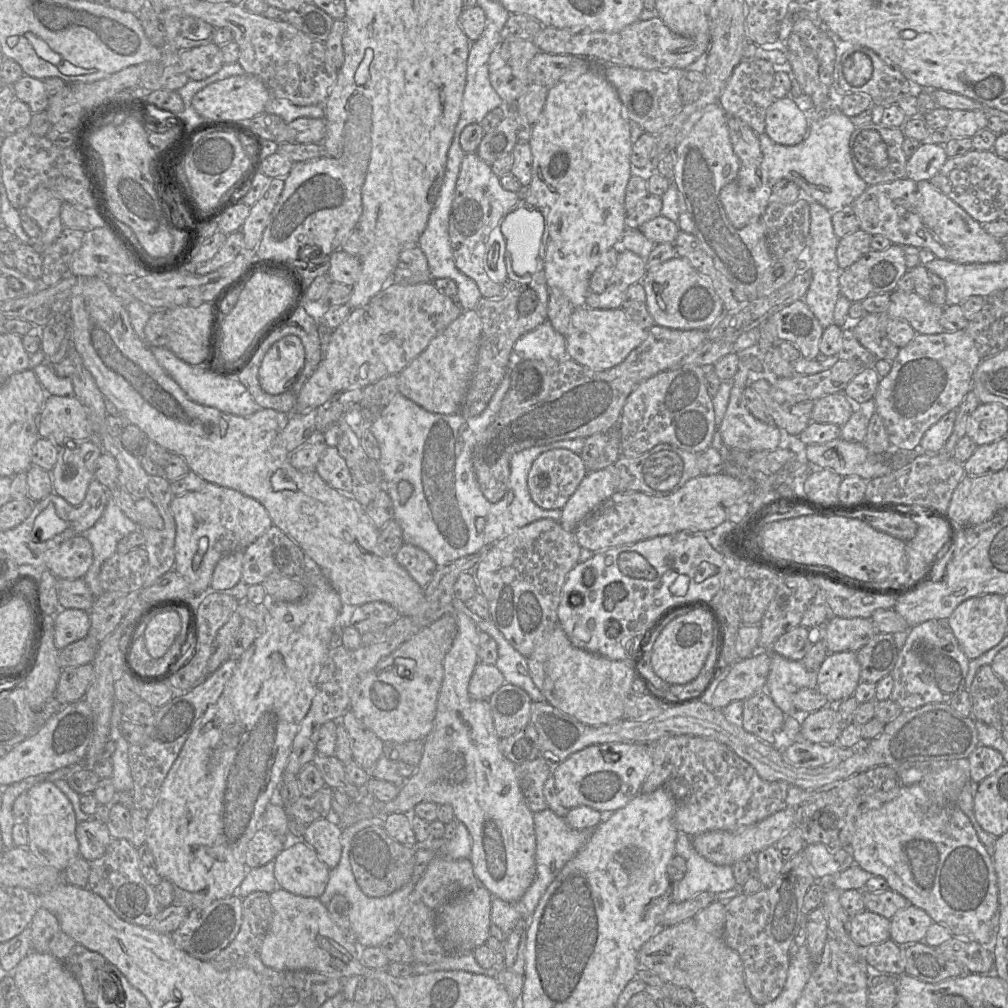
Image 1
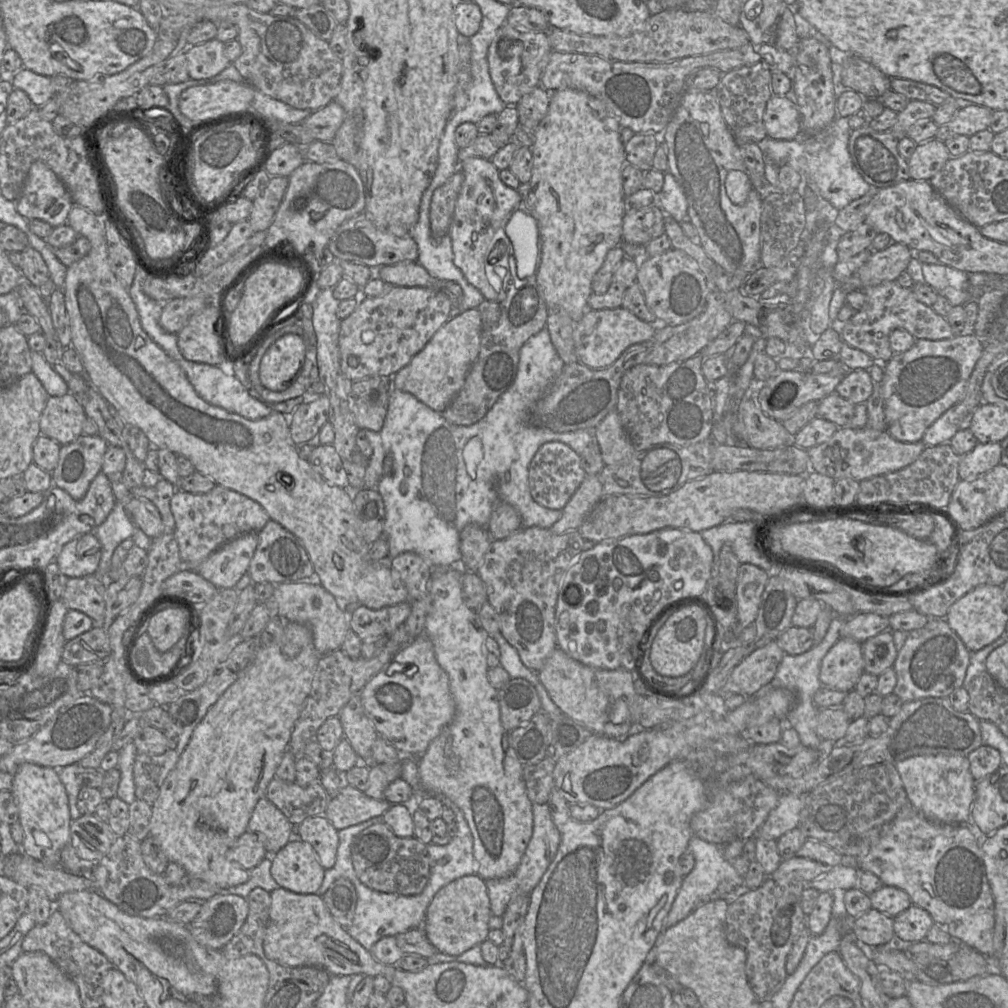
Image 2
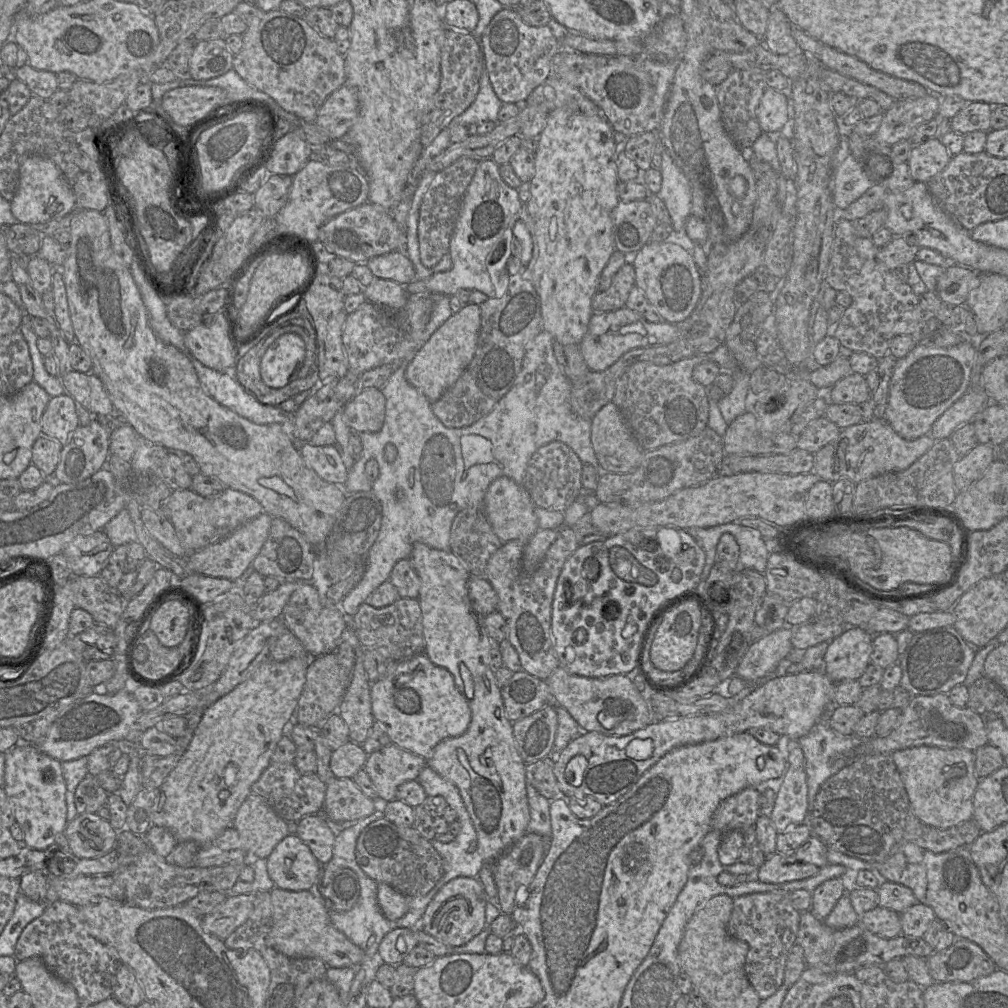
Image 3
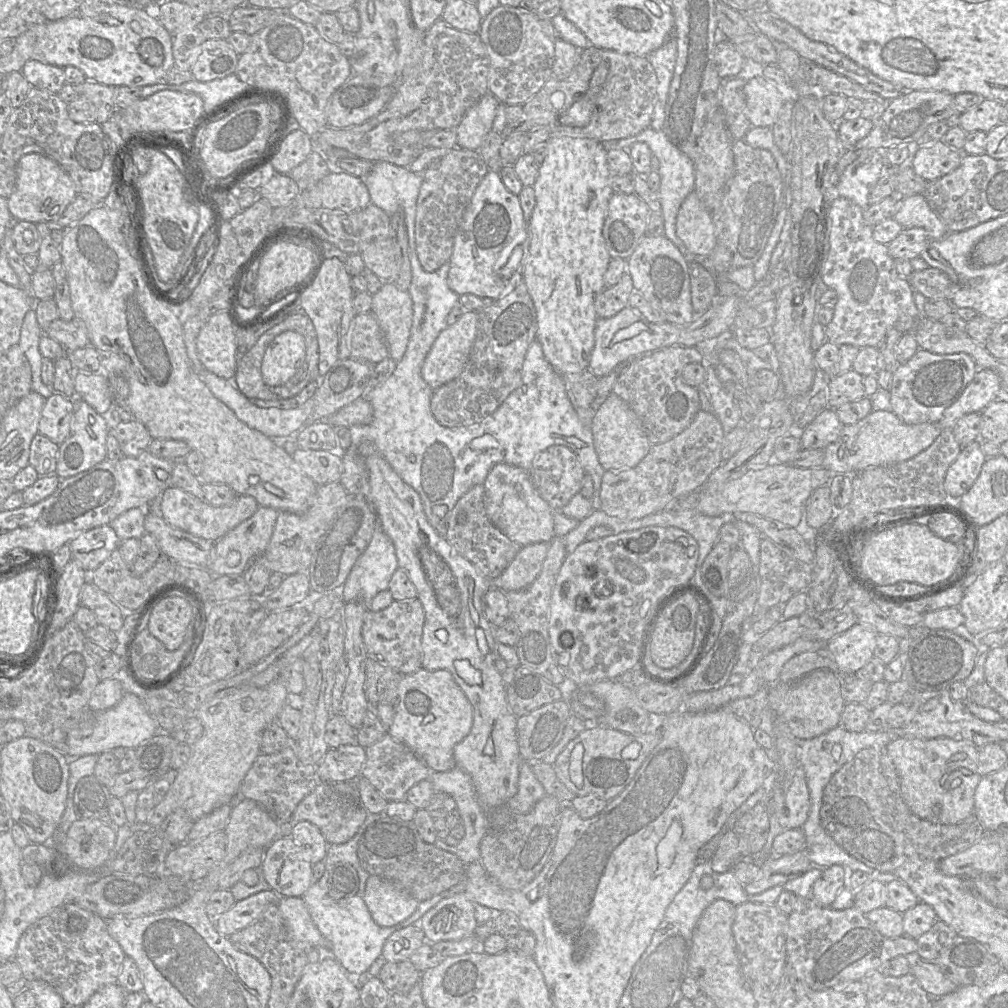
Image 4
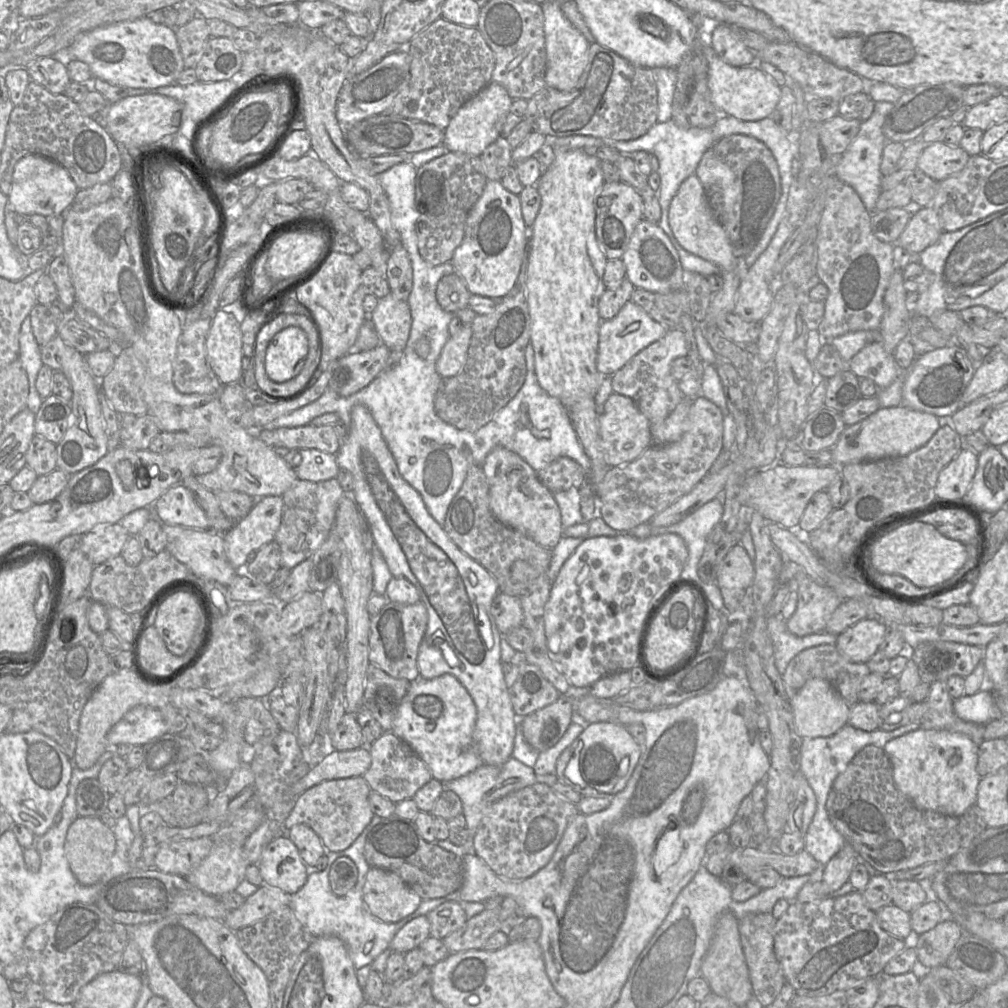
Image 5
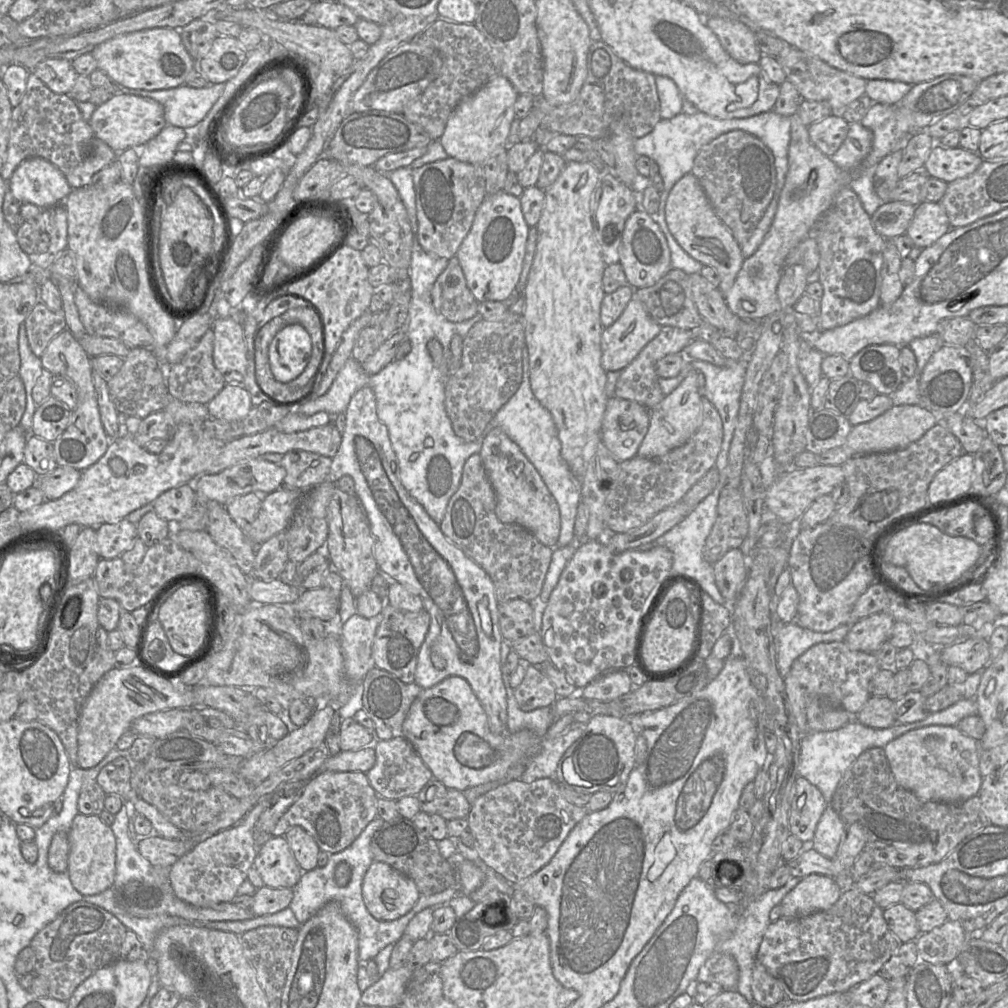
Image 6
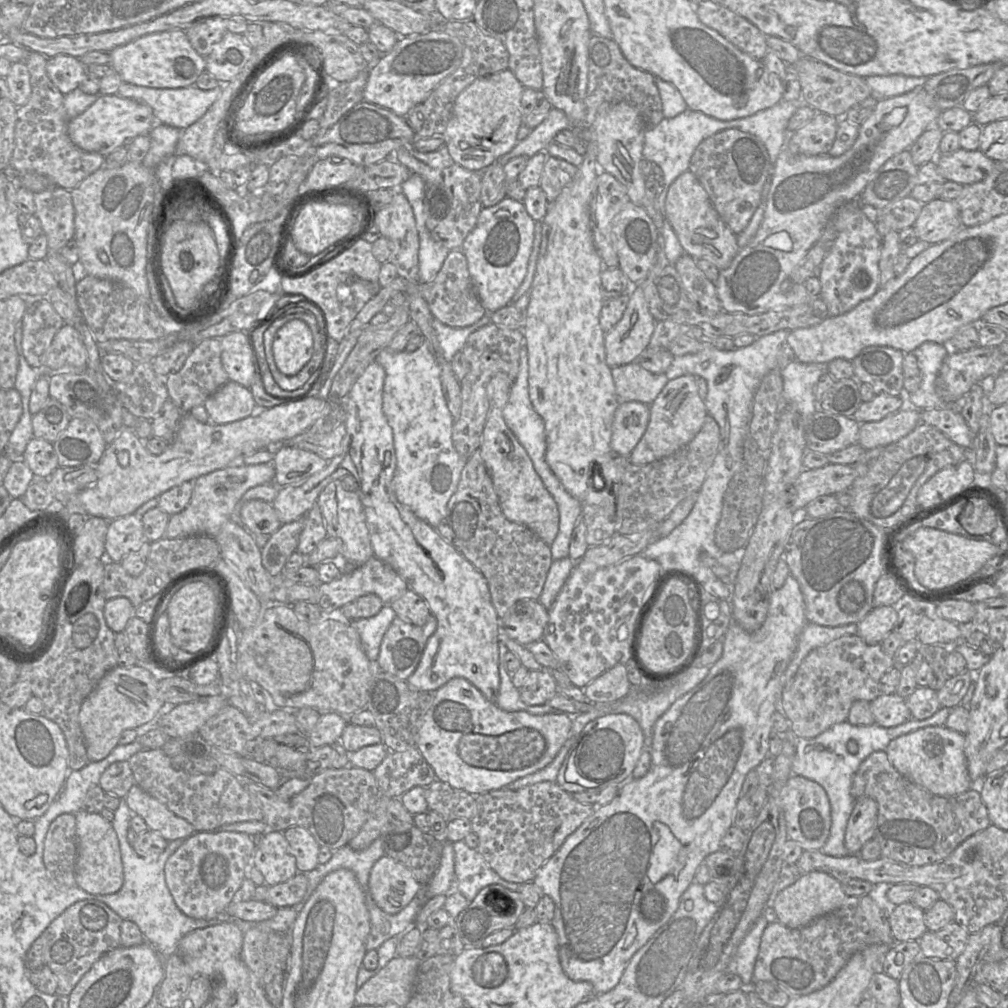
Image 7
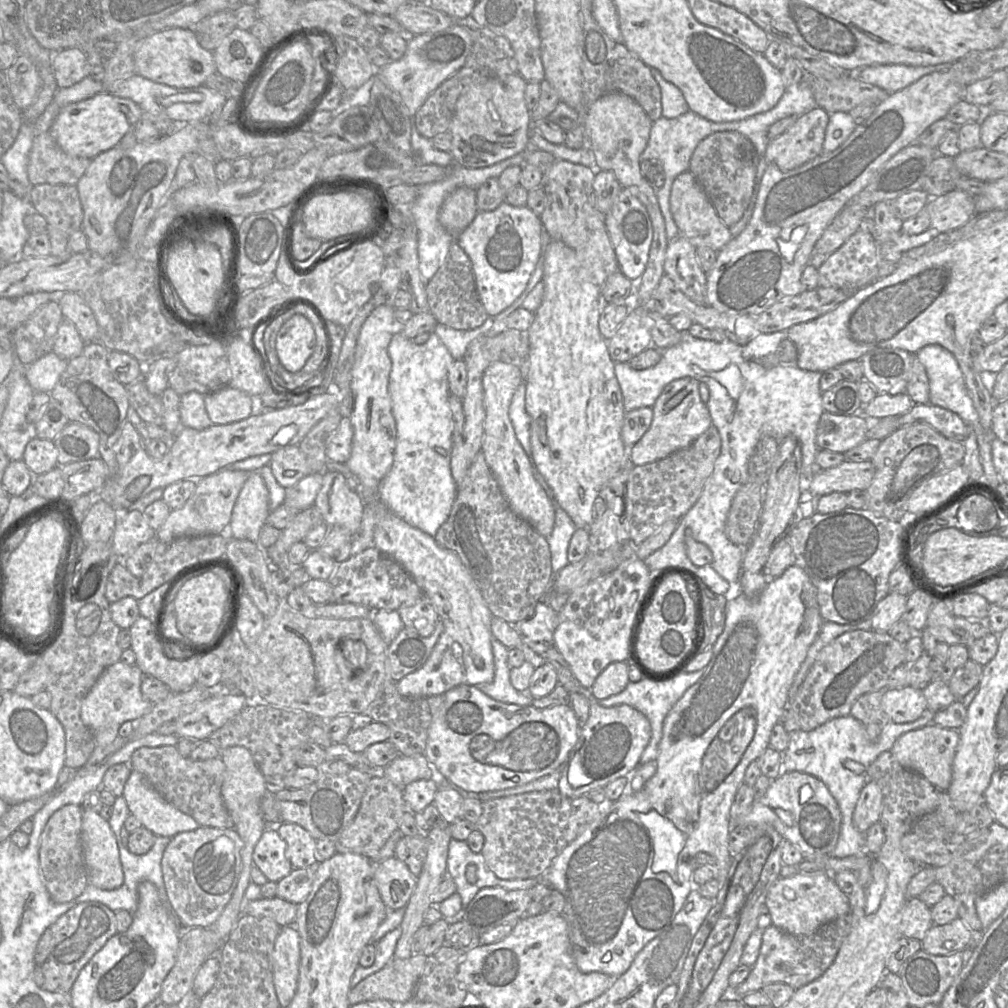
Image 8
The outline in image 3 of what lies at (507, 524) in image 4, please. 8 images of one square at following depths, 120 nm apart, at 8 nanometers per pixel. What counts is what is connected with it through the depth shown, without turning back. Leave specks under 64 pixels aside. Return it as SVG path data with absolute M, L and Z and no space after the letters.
M506 476L498 477L489 485L483 500L485 516L502 543L528 541L535 534L539 529L535 507L525 488Z

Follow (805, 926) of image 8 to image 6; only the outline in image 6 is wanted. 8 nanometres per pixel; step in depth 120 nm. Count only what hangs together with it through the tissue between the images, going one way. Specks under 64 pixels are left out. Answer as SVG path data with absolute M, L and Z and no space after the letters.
M810 874L788 892L780 903L782 917L803 917L831 908L842 894L830 876Z

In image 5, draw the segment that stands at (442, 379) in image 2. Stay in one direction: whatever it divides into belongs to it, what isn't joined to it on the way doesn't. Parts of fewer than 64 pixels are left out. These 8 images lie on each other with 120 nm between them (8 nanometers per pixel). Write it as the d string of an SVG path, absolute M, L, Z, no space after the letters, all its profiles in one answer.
M463 324L459 333L450 336L436 362L442 378L458 375L464 368L472 337L472 324Z

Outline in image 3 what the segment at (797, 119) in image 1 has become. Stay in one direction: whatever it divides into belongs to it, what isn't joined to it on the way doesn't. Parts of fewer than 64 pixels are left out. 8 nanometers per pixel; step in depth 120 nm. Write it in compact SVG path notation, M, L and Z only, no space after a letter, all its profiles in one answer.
M767 87L757 108L757 118L763 133L780 133L788 121L787 98Z

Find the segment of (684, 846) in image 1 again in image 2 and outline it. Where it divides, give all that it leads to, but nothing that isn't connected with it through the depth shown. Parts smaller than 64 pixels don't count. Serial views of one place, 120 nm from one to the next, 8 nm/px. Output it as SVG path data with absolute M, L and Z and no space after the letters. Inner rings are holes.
M693 836L689 841L687 851L693 854L695 865L691 872L683 878L682 885L677 892L672 907L664 919L664 928L671 927L683 920L699 905L716 899L724 899L731 903L751 890L744 885L744 877L738 874L732 861L725 859L723 846ZM722 881L728 881L736 886L736 888L730 893L720 893L718 892L718 885Z

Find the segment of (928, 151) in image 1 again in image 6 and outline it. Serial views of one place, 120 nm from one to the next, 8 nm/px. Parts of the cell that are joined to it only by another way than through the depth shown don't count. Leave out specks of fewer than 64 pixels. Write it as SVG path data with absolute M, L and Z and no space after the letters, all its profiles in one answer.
M936 143L923 170L930 177L950 183L970 176L983 161L976 152L968 151L960 146L946 148Z

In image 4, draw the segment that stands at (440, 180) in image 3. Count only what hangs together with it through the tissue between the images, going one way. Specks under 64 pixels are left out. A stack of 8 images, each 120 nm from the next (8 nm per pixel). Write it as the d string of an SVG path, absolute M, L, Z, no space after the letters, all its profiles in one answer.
M454 147L436 166L424 171L417 199L415 242L419 261L426 272L434 272L449 261L464 211L488 170L478 151Z

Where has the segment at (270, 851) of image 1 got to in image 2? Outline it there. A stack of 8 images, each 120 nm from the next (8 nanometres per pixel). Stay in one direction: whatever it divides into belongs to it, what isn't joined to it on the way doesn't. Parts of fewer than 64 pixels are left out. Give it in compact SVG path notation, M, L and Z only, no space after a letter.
M250 831L239 836L226 852L228 860L239 864L247 871L255 868L267 855L261 836Z

